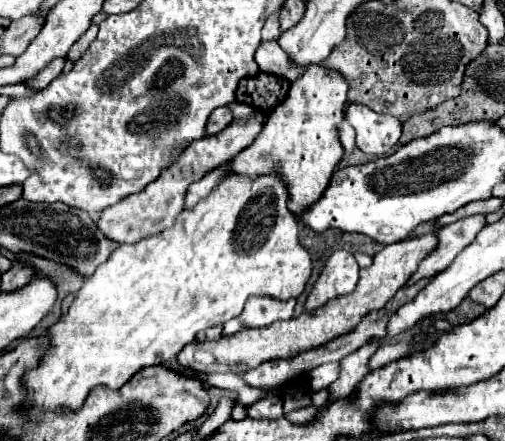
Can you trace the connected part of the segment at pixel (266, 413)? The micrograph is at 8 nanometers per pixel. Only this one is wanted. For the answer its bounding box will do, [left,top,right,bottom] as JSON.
[246,393,282,419]

